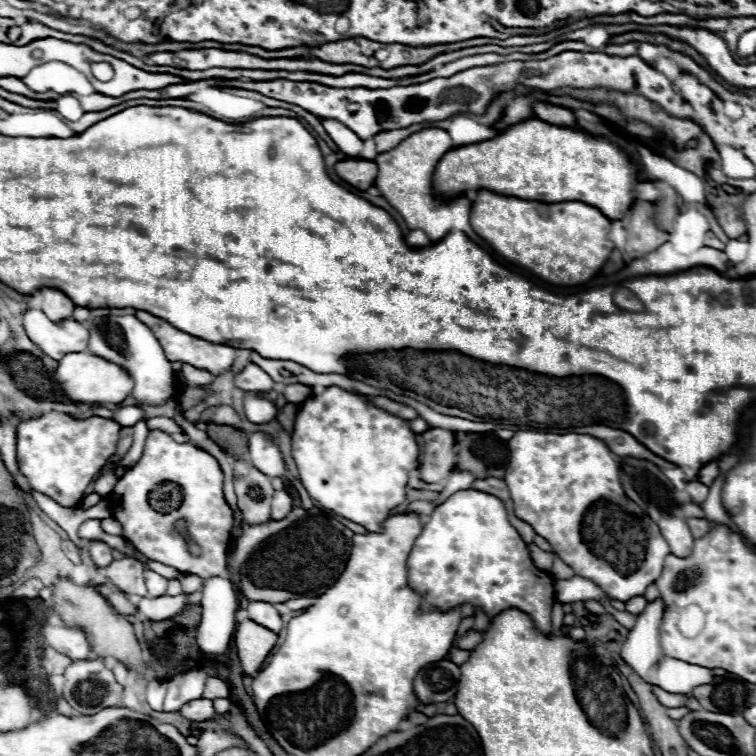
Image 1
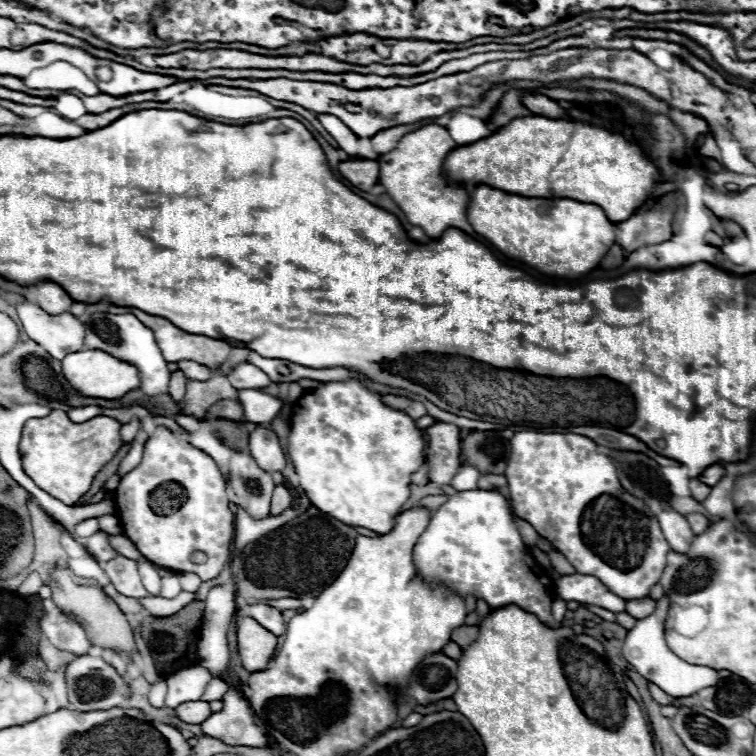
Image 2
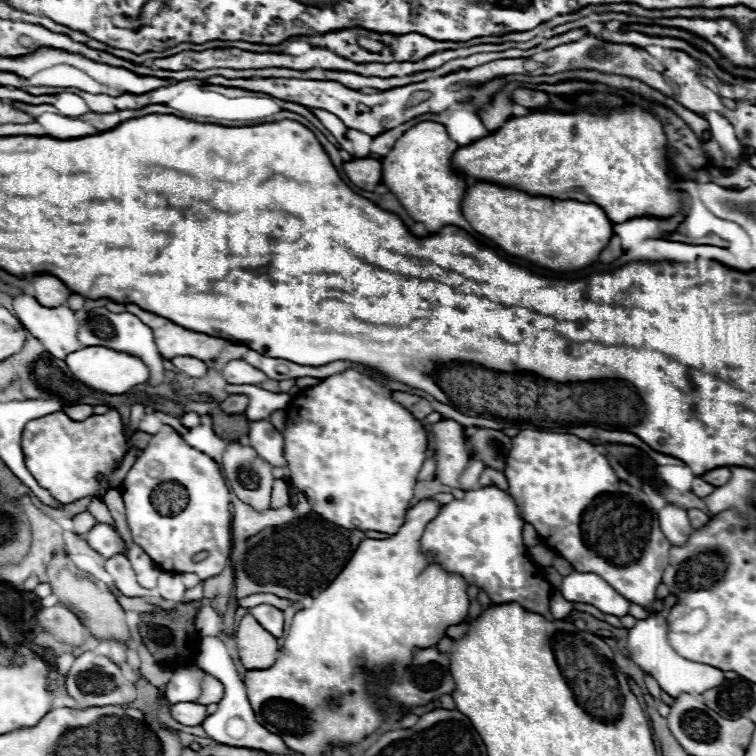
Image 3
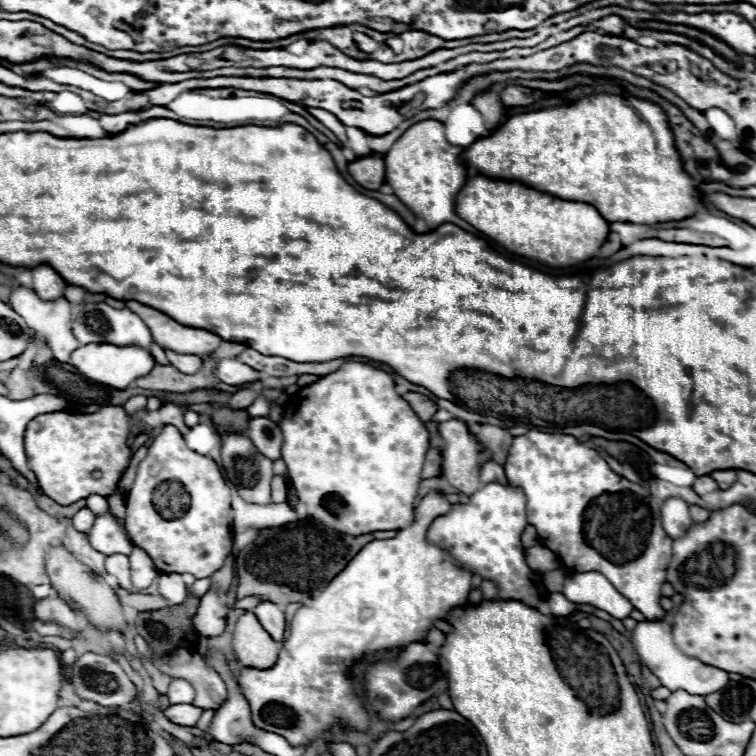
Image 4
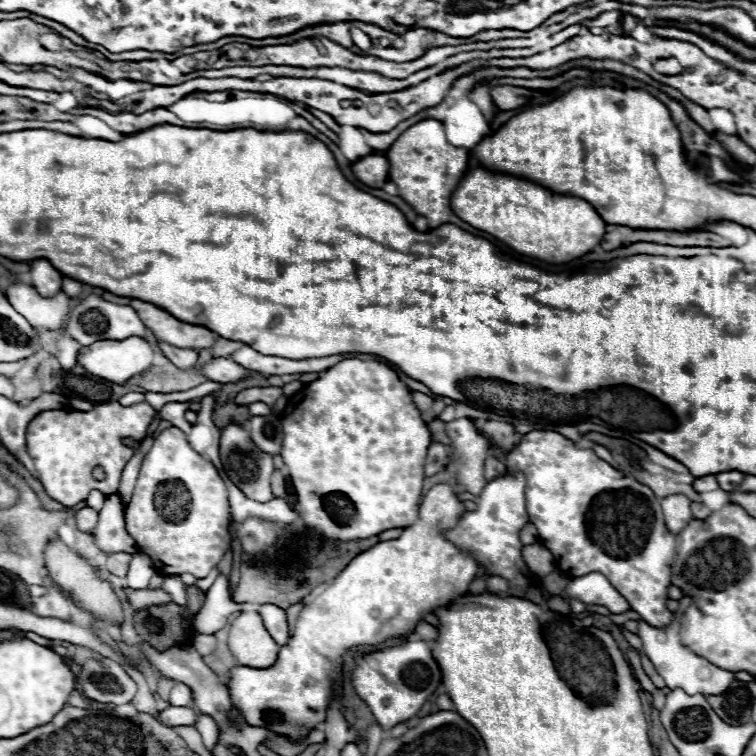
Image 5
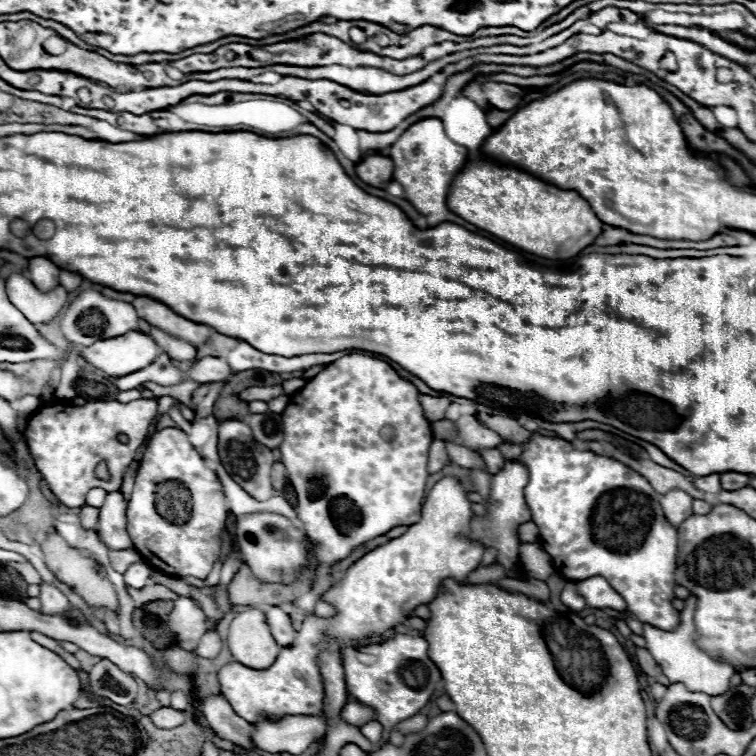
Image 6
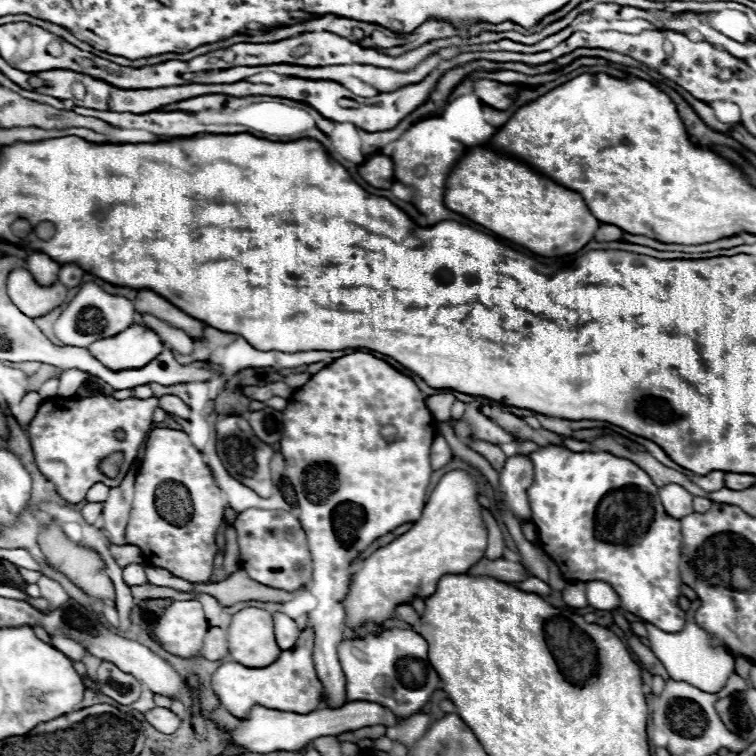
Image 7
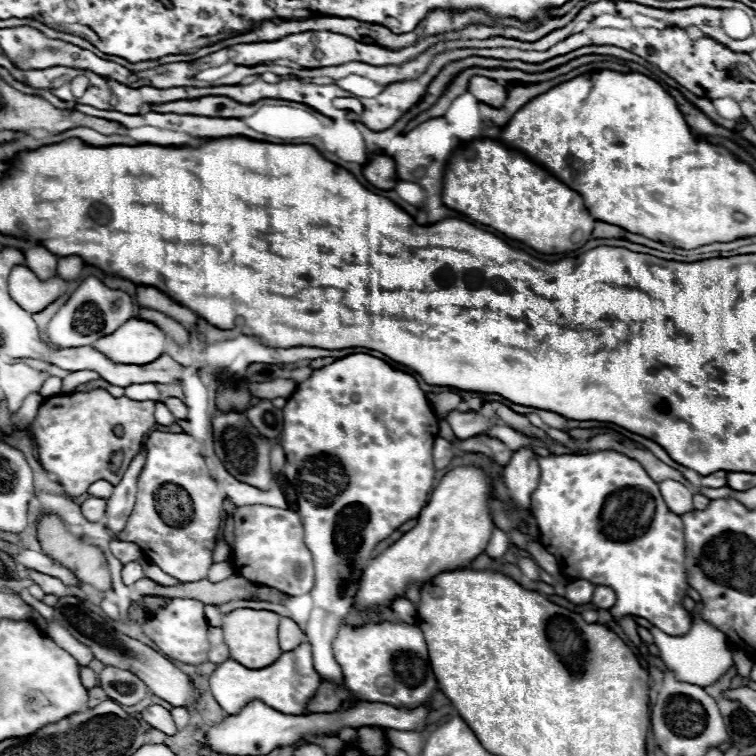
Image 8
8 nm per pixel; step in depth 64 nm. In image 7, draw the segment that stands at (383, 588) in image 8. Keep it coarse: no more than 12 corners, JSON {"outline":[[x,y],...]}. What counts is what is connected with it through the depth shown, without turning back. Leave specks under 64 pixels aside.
{"outline":[[468,472],[352,574],[344,626],[382,626],[480,562],[488,532]]}

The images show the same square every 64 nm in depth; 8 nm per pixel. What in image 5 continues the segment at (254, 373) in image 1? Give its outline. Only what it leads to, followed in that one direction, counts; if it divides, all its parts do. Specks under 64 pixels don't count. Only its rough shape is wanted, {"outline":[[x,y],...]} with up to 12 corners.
{"outline":[[230,358],[210,360],[202,372],[222,384],[250,376]]}

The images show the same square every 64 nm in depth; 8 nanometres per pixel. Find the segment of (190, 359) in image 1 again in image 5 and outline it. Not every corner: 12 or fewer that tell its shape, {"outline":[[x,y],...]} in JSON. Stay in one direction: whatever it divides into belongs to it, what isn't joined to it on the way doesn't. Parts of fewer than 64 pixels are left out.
{"outline":[[142,300],[130,306],[154,336],[170,346],[200,352],[216,342],[204,326],[180,322]]}

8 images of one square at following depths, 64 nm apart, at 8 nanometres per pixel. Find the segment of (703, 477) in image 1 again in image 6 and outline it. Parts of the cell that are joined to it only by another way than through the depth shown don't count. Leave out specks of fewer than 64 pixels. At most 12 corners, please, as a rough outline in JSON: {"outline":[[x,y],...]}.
{"outline":[[720,474],[722,490],[740,490],[748,484],[748,474]]}

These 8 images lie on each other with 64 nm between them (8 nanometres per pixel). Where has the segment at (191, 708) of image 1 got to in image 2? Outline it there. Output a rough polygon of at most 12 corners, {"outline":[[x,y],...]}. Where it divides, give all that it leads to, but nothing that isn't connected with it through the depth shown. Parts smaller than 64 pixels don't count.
{"outline":[[184,702],[176,708],[180,720],[200,724],[212,714],[210,704]]}

